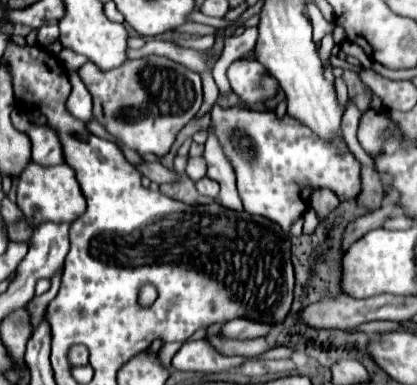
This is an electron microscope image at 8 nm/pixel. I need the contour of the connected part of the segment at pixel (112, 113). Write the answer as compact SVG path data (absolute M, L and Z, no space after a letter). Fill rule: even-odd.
M148 56L142 60L126 60L124 66L108 72L102 72L96 64L86 62L78 72L94 98L94 118L110 134L140 154L150 152L164 158L178 132L202 106L200 76L168 58Z

